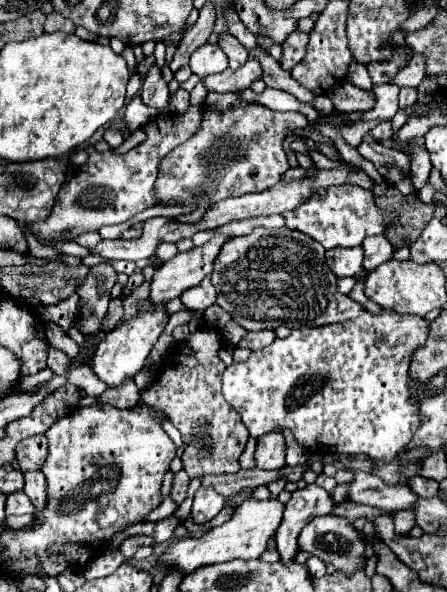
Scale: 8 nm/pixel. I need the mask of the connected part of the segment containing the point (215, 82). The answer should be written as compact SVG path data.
M248 59L240 69L232 71L226 69L218 75L210 75L210 79L202 79L208 91L218 91L218 93L228 93L228 91L244 91L250 89L250 85L262 79L262 65L258 59Z

